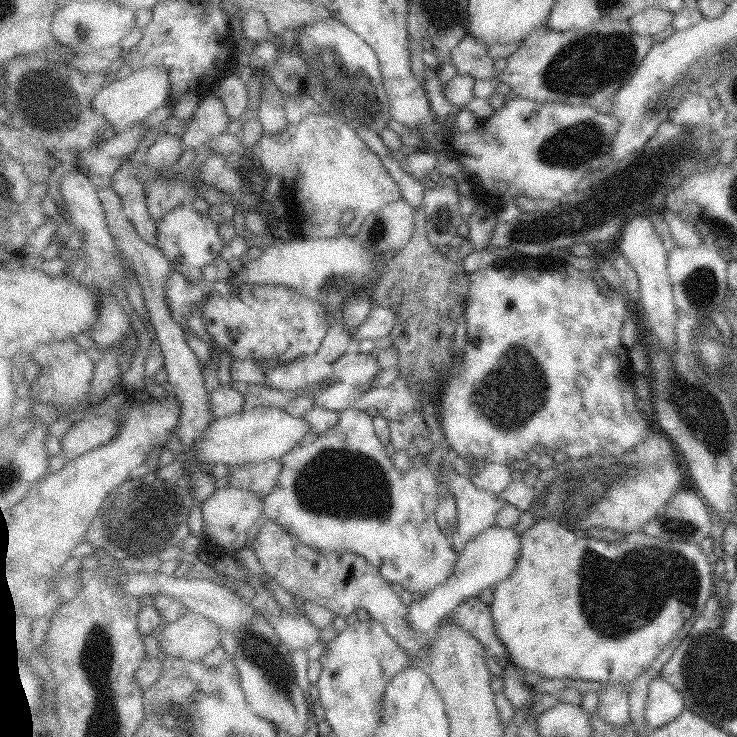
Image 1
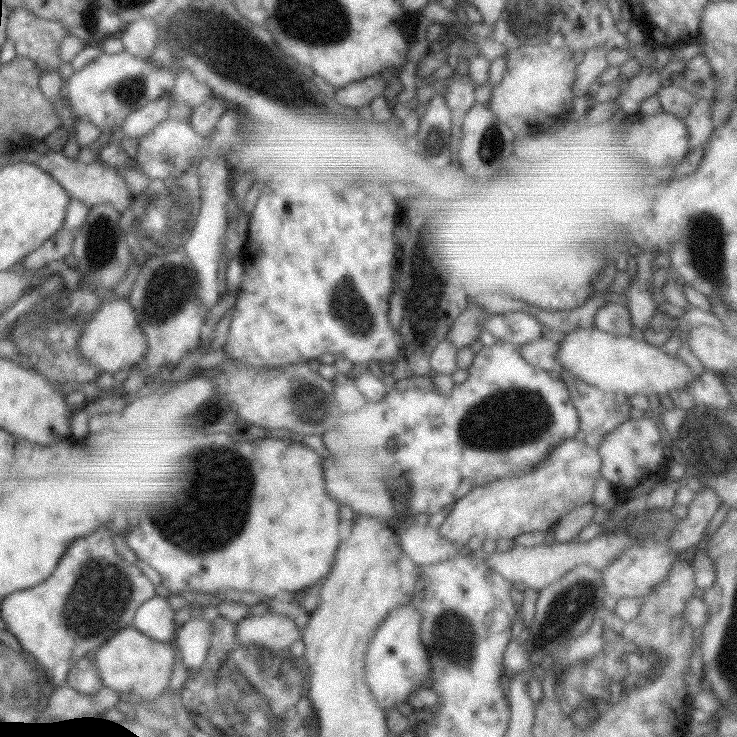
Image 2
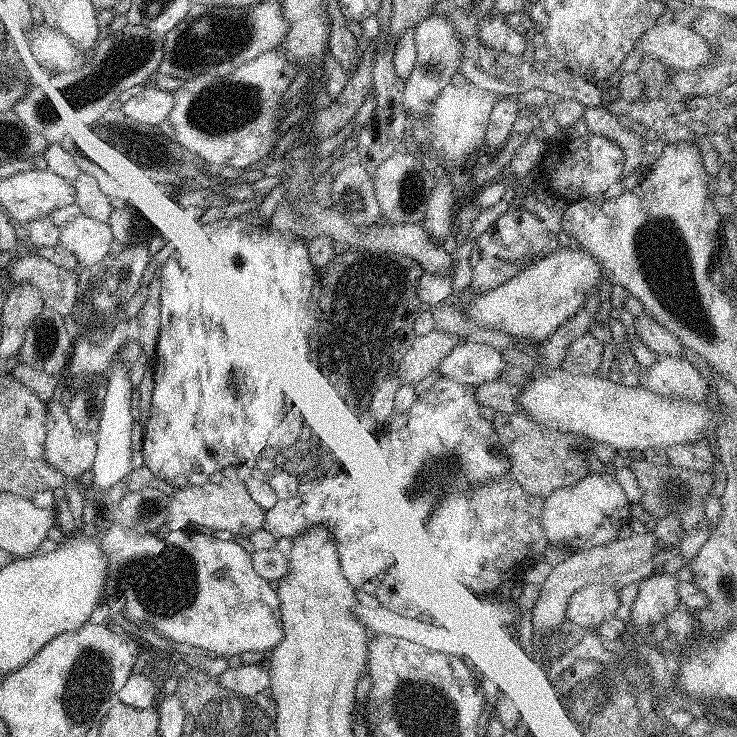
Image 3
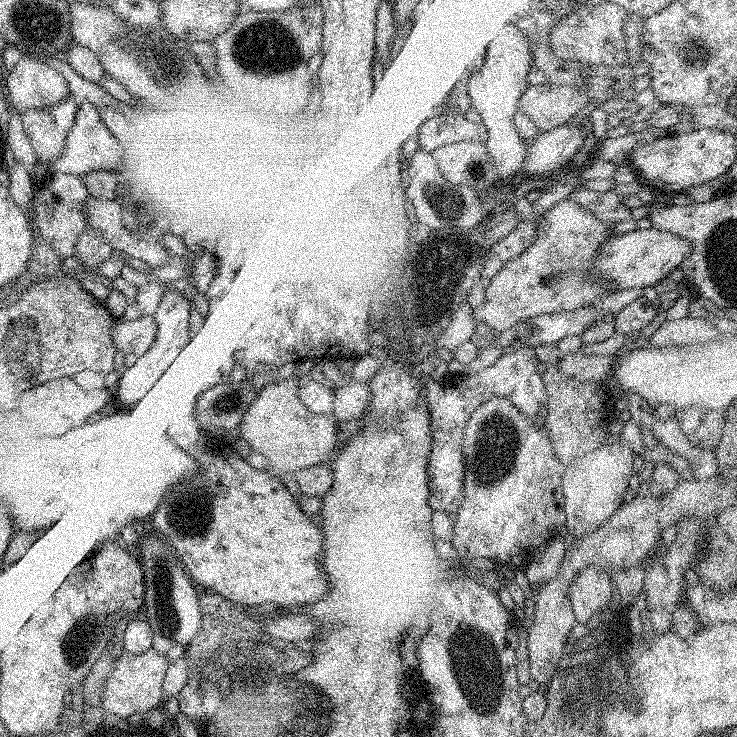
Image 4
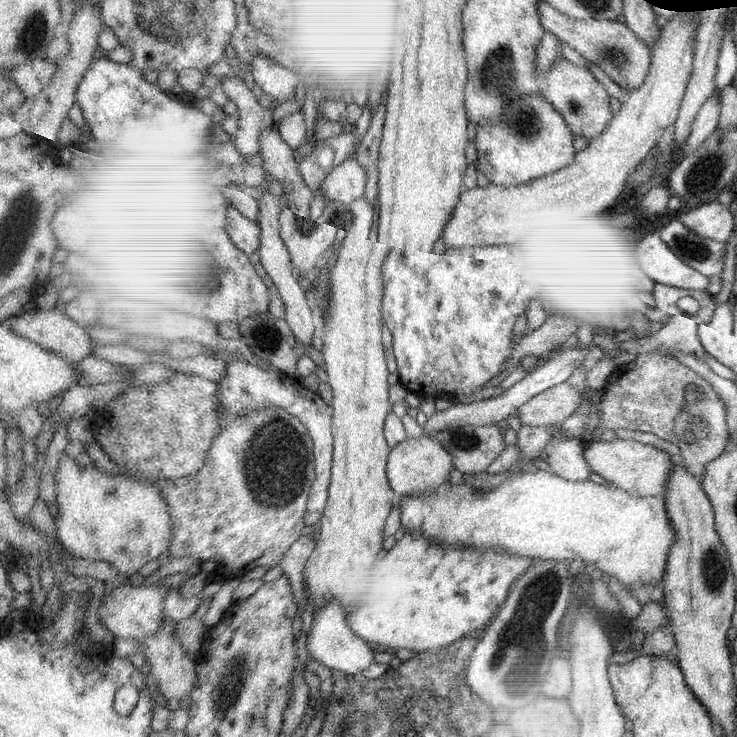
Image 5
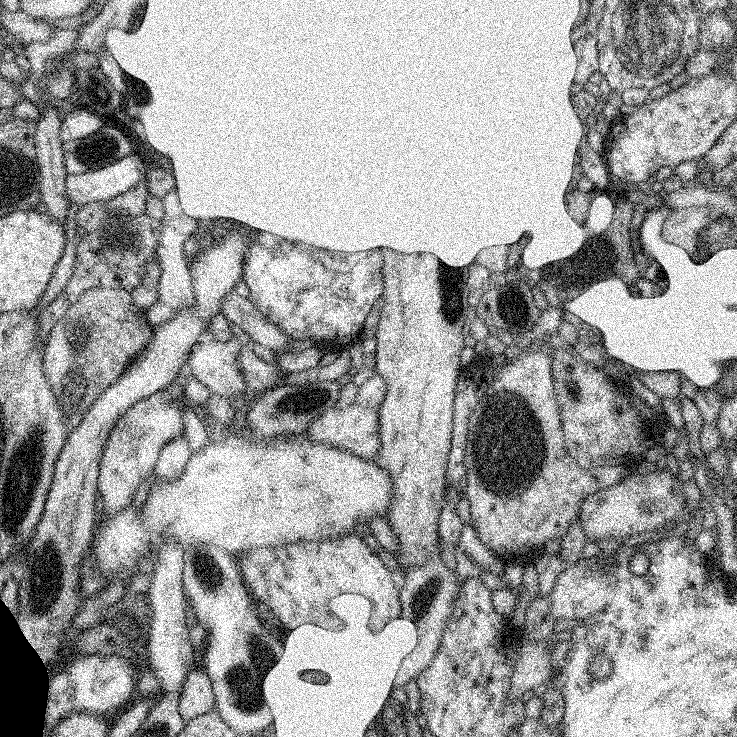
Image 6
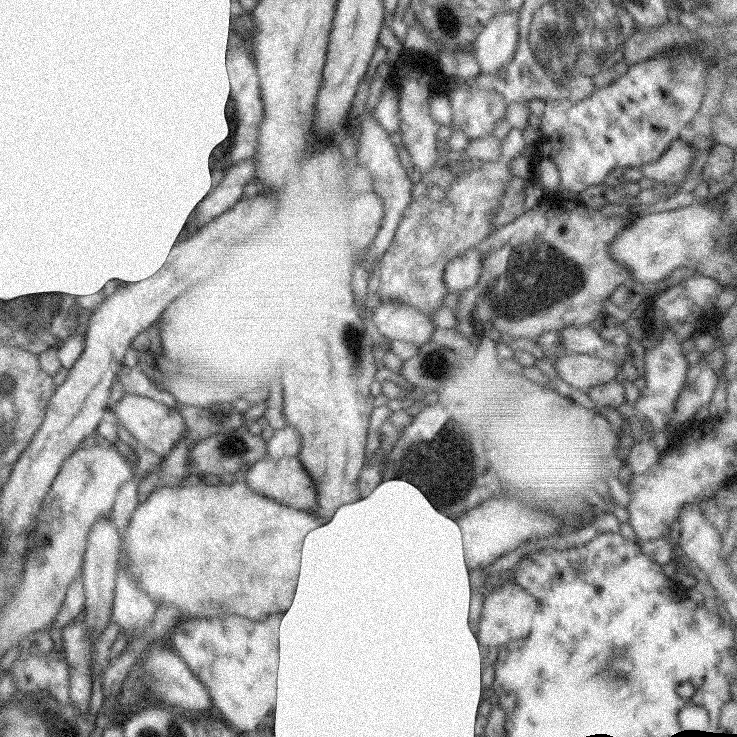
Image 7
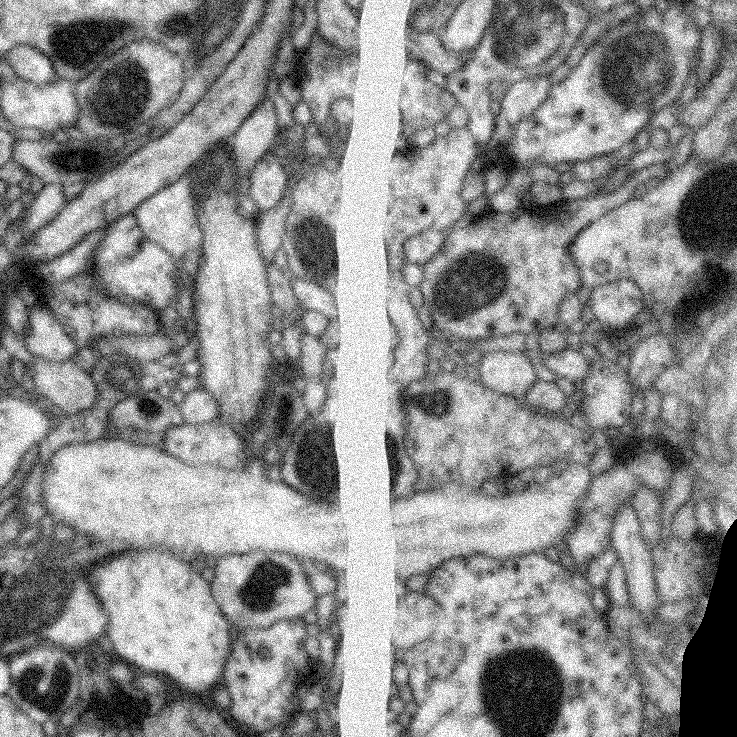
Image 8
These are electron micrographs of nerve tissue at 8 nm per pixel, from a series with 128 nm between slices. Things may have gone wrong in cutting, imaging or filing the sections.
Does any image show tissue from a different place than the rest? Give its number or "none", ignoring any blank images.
none

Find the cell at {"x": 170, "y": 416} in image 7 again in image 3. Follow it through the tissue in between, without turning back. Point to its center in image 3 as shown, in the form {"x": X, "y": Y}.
{"x": 69, "y": 452}

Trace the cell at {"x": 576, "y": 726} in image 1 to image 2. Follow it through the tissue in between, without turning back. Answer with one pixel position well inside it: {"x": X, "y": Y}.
{"x": 273, "y": 631}

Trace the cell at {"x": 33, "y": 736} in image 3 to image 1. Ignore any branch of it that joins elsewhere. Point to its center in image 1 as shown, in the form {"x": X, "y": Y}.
{"x": 719, "y": 667}

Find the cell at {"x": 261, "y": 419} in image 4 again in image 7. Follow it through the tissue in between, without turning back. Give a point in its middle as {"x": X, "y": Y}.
{"x": 287, "y": 481}

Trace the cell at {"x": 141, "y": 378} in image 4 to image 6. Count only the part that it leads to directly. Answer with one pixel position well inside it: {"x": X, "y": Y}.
{"x": 173, "y": 455}

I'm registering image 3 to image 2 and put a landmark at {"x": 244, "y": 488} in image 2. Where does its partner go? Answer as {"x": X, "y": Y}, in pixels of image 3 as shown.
{"x": 190, "y": 568}

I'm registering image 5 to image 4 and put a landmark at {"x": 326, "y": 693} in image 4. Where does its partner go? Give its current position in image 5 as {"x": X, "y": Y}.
{"x": 341, "y": 724}

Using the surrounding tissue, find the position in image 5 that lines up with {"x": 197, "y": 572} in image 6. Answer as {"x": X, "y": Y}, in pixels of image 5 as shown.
{"x": 552, "y": 572}

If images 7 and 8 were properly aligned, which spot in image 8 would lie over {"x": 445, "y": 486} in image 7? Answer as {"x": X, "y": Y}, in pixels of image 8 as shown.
{"x": 333, "y": 489}

